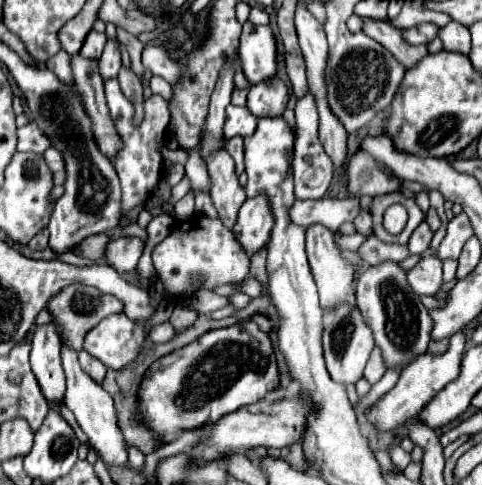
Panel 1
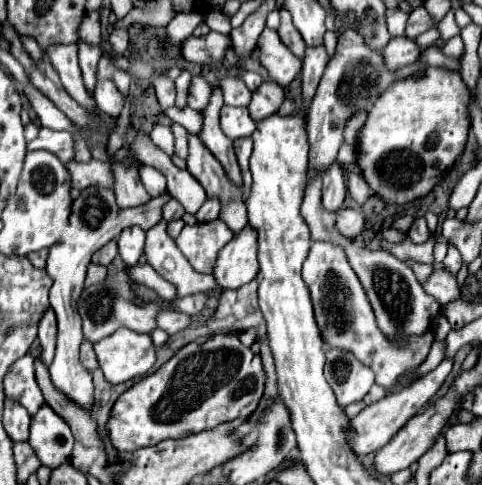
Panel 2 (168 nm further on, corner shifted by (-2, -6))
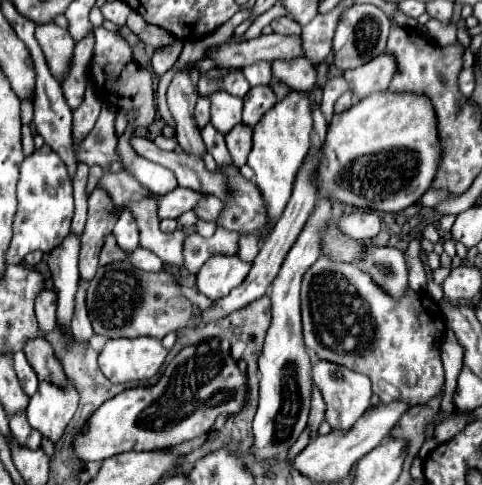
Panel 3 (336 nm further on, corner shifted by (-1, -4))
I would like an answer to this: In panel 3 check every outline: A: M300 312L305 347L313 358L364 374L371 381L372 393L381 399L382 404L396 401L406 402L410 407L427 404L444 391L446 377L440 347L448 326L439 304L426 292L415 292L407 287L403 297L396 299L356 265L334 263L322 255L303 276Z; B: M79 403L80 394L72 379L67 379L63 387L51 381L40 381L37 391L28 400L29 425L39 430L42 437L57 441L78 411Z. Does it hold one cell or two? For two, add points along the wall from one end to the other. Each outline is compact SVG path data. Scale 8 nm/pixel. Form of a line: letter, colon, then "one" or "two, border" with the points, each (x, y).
A: one
B: one

